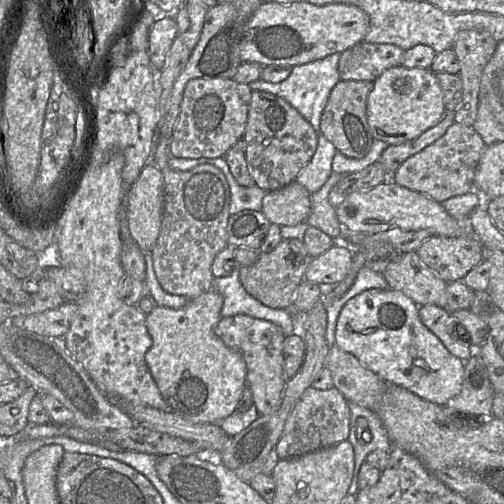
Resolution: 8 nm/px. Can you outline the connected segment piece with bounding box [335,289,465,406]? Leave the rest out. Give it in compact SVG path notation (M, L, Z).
M366 290L342 307L336 323L335 345L354 355L386 383L445 406L462 390L464 361L452 355L421 322L418 310L419 306L399 291Z

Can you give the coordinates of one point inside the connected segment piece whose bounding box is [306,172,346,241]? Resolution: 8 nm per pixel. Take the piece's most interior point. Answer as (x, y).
(322, 216)

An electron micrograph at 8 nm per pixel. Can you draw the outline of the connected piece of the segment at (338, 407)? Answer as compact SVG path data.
M333 386L327 390L307 388L286 420L282 435L277 443L280 459L333 446L349 437L351 423L350 407L344 395Z

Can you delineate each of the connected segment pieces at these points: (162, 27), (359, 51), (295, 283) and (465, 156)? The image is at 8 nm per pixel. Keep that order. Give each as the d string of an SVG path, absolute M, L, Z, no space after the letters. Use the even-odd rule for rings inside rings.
M166 17L153 24L149 33L148 55L155 70L162 70L166 54L177 35L177 22L172 17Z
M359 42L340 54L342 81L375 81L384 71L399 66L404 50L393 44Z
M283 240L268 253L259 252L255 263L251 266L238 268L239 280L245 291L272 309L291 309L299 284L304 281L304 275L313 258L307 252L302 240Z
M454 123L437 141L405 160L392 175L392 182L439 203L470 193L474 188L475 173L485 147L473 126Z

